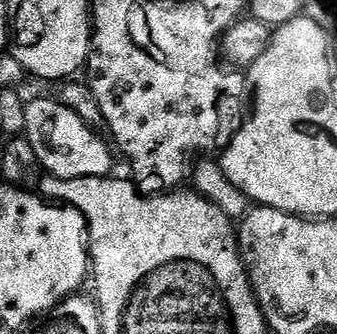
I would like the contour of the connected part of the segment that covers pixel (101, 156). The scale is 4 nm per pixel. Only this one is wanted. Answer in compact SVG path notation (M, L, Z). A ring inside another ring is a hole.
M50 98L26 102L27 124L24 137L35 149L39 167L46 170L47 175L56 178L107 177L114 166L107 139L102 139L91 123L80 120L80 116L76 116L76 112L72 112L63 102Z

